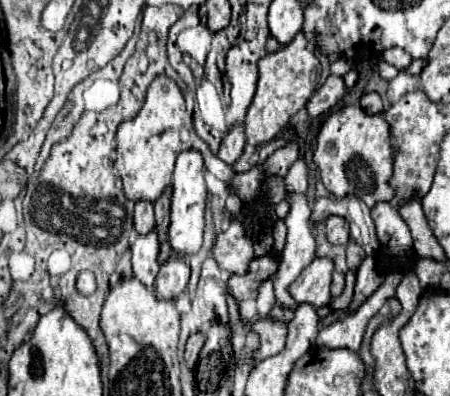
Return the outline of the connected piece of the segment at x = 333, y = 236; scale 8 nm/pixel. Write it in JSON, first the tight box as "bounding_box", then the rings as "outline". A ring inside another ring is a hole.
{"bounding_box":[326,216,348,244],"outline":[[[340,216],[326,218],[326,236],[330,244],[346,244],[348,242],[348,224]]]}

